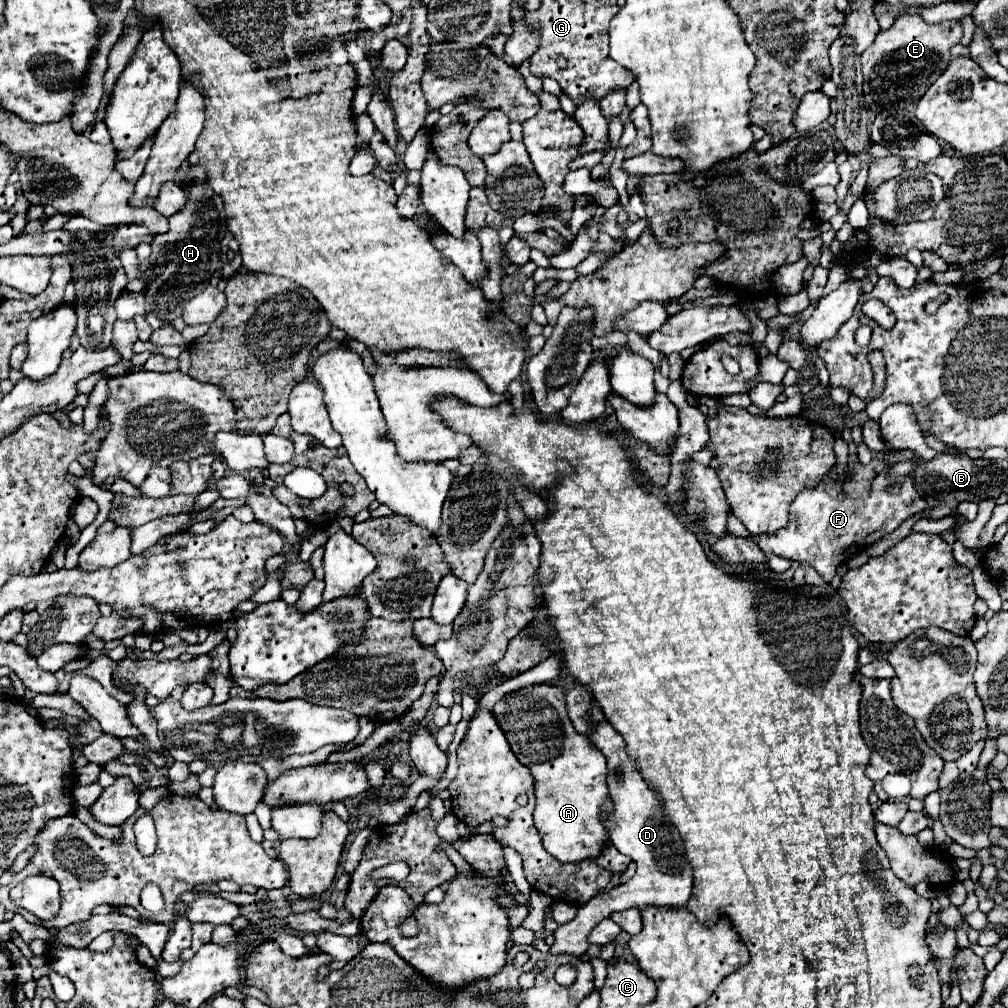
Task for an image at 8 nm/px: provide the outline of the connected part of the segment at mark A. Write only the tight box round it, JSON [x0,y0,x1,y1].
[491,684,611,862]

